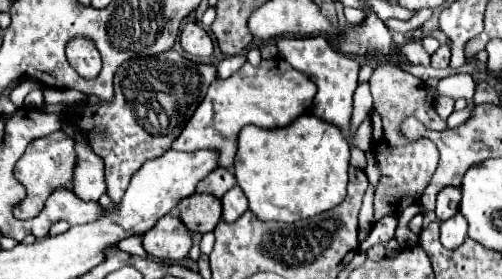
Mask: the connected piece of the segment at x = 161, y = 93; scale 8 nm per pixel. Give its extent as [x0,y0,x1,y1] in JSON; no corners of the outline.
[64,49,216,203]

